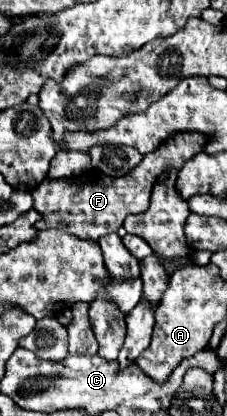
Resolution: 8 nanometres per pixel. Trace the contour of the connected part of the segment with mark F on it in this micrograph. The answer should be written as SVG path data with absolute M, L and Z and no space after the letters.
M175 133L165 139L153 153L147 153L135 171L123 177L107 177L103 173L87 173L69 179L45 179L31 191L35 209L43 215L37 223L39 229L57 227L79 239L93 239L99 241L103 235L117 231L123 225L123 219L131 213L147 211L151 203L151 191L157 179L167 169L179 169L187 159L197 155L207 145L207 135L203 133Z

